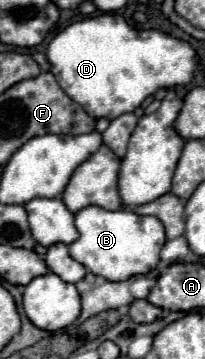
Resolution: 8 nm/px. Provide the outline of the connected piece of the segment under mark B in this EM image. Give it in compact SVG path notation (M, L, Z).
M86 206L74 214L74 224L80 238L68 246L68 252L96 276L104 276L110 282L120 282L130 276L148 274L160 262L160 250L166 236L164 226L156 216L138 216L128 208L110 212L104 208Z

